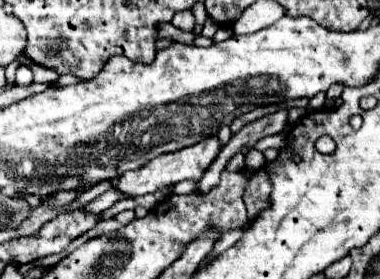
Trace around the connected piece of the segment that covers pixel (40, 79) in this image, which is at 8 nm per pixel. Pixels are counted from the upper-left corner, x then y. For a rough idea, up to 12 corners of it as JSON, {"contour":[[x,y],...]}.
{"contour":[[24,53],[17,60],[33,71],[35,83],[51,83],[61,75],[36,64]]}

